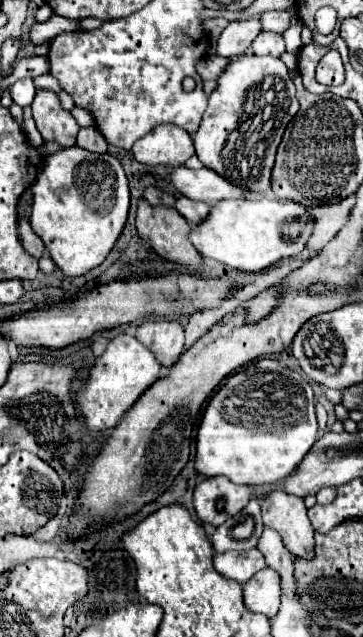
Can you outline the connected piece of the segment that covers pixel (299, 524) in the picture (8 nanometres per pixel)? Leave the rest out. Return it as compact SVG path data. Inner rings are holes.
M269 492L263 502L265 526L277 530L293 556L313 558L313 526L307 518L307 507L303 498L289 496L287 492Z

